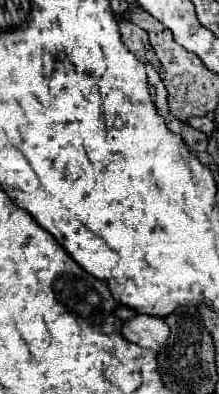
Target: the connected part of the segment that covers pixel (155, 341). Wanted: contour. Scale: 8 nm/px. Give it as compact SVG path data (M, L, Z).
M140 314L122 326L122 334L126 340L140 344L142 348L152 348L156 352L160 352L160 348L164 348L168 342L168 326L164 318L158 316Z

